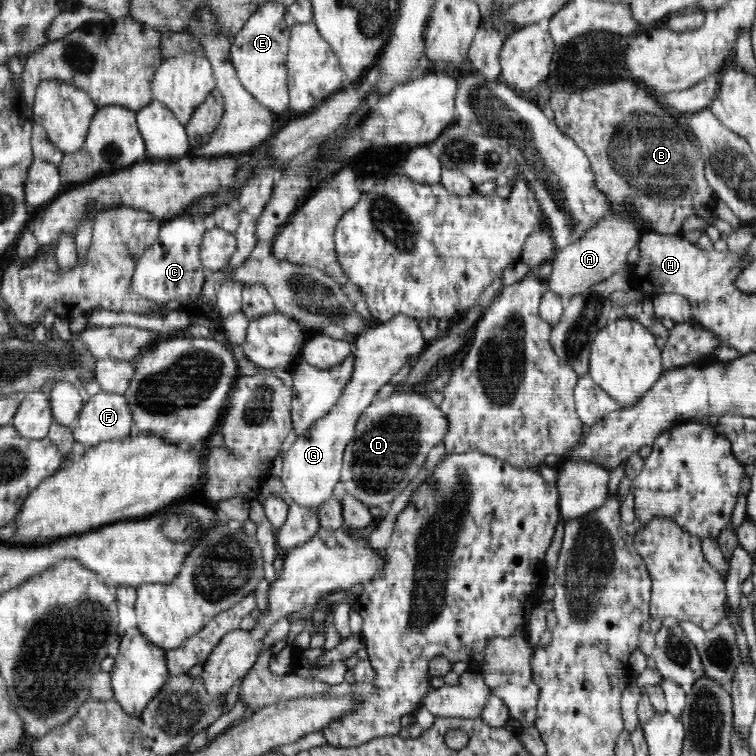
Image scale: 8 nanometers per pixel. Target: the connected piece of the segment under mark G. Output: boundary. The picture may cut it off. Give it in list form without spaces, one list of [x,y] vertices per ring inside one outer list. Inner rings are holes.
[[[400,313],[392,320],[369,326],[352,338],[354,369],[336,404],[328,414],[314,422],[306,434],[297,436],[284,455],[282,486],[296,504],[319,507],[326,500],[334,498],[332,492],[341,477],[343,454],[354,436],[360,414],[373,404],[376,392],[384,384],[388,384],[392,376],[402,369],[412,356],[420,355],[430,343],[422,337],[418,323],[418,319]]]

